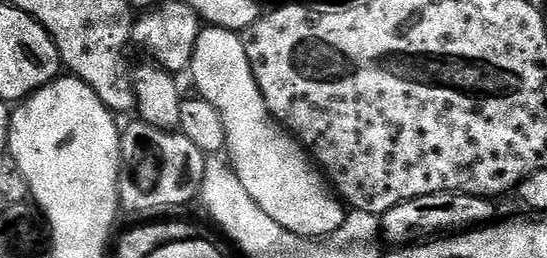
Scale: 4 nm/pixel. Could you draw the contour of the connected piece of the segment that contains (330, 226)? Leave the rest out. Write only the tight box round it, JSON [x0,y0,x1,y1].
[191,27,346,238]

